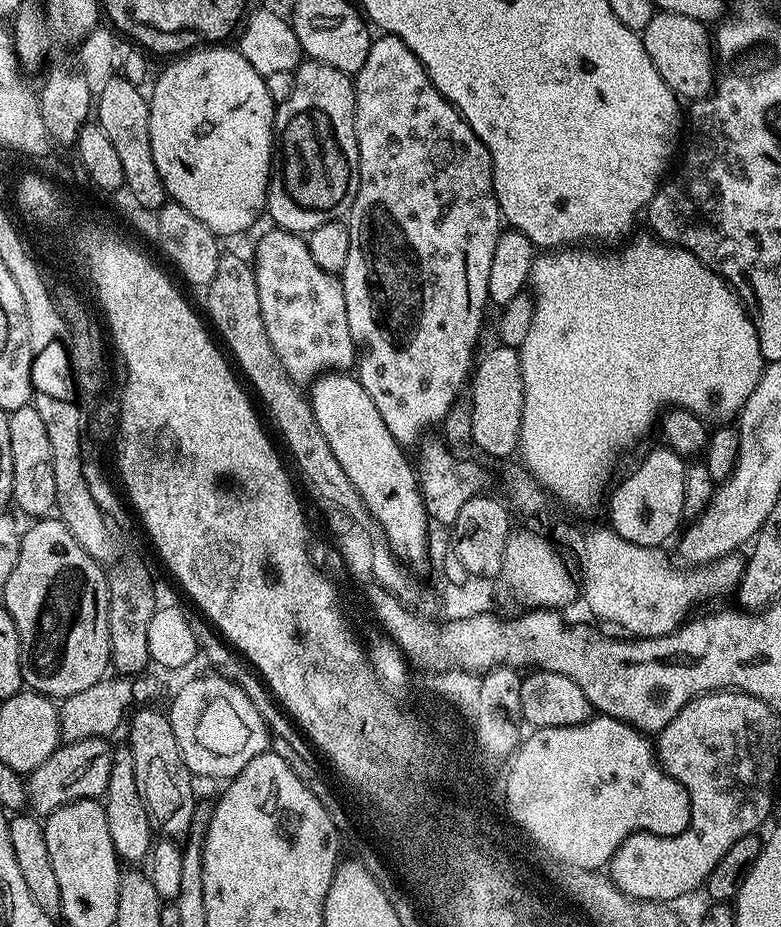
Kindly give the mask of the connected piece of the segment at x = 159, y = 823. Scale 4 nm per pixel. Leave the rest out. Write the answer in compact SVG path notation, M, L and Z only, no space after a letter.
M140 706L137 707L140 709L136 713L131 713L126 724L126 747L132 754L138 794L142 794L142 802L146 806L146 814L153 829L164 838L184 838L192 826L194 810L198 803L198 797L192 793L194 777L184 765L178 738L174 738L174 730L167 715L152 707L156 706Z

